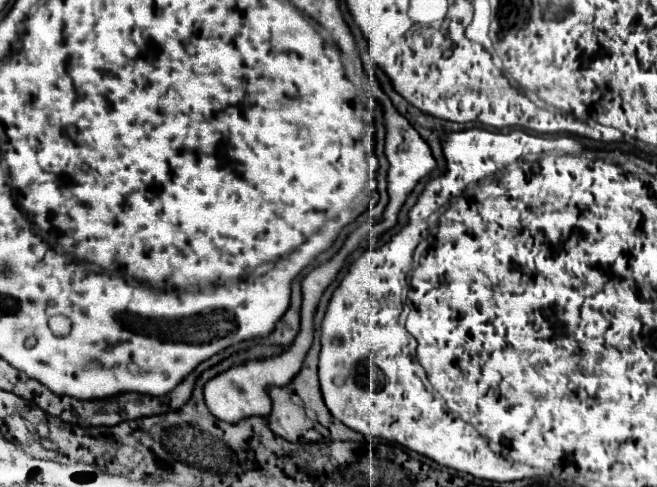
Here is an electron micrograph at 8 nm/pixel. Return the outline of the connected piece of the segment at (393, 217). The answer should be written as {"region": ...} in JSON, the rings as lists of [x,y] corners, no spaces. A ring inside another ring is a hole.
{"region":[[[384,94],[384,96],[374,96],[376,102],[382,106],[382,112],[384,114],[390,114],[390,124],[392,128],[390,141],[386,140],[386,158],[388,158],[388,172],[386,172],[386,180],[388,180],[388,204],[384,208],[384,212],[377,224],[379,228],[372,228],[369,234],[365,234],[365,225],[362,224],[358,227],[358,230],[364,232],[364,237],[375,238],[380,237],[383,233],[392,228],[392,226],[397,224],[398,210],[400,206],[404,204],[406,196],[412,192],[412,188],[418,184],[420,178],[424,178],[428,172],[432,172],[436,168],[436,160],[432,158],[432,152],[430,152],[430,146],[420,138],[420,134],[412,128],[412,124],[400,116],[400,112],[392,106],[390,98]]]}

